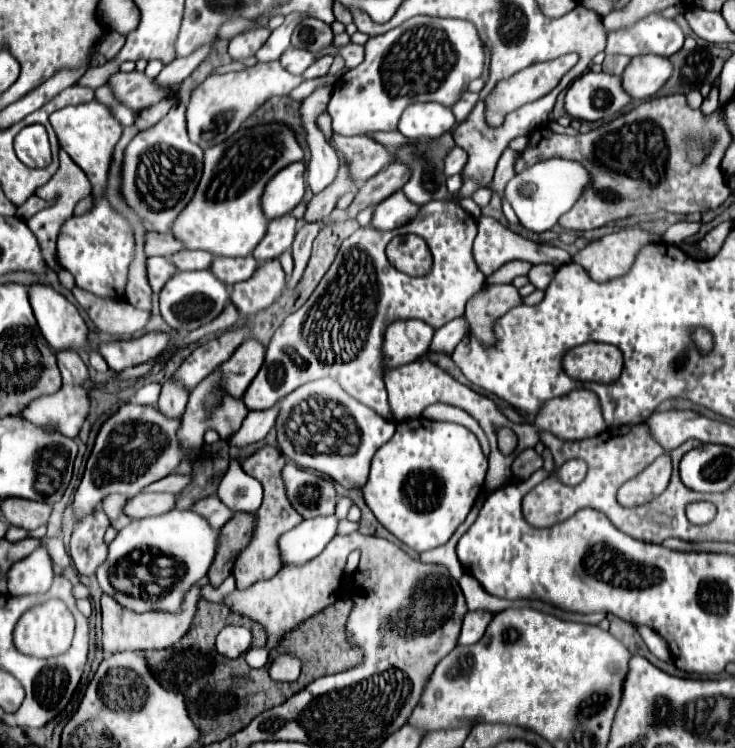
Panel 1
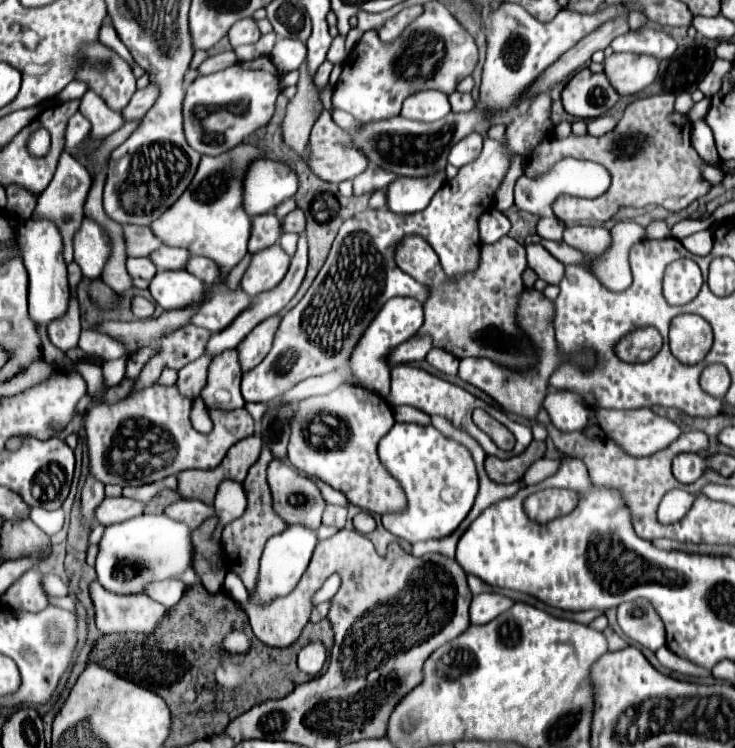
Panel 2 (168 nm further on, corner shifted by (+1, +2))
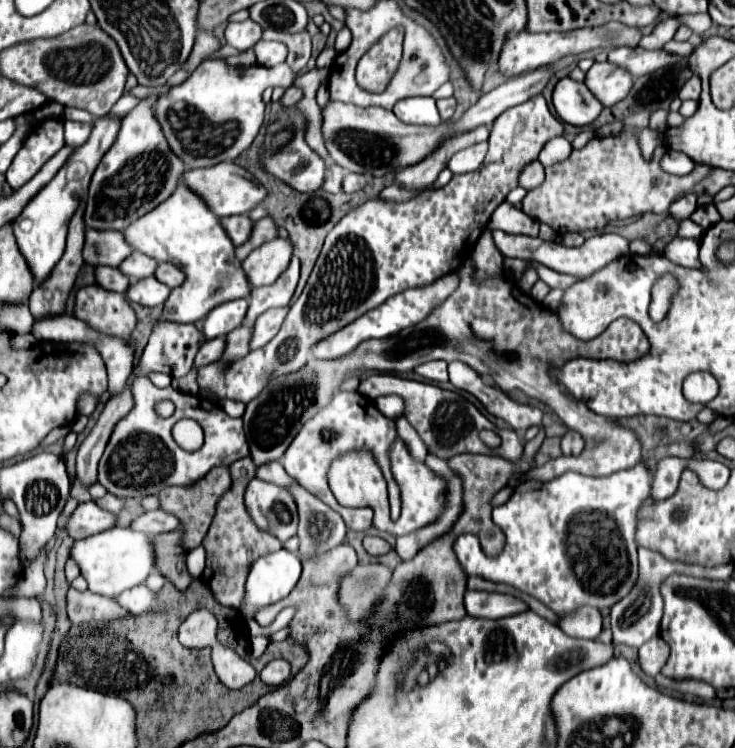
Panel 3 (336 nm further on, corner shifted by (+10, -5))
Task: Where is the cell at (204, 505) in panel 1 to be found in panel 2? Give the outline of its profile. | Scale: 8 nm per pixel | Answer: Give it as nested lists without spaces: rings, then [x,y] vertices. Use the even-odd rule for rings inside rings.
[[[182,498],[182,500],[174,502],[174,504],[170,504],[170,508],[166,508],[164,514],[174,518],[174,520],[182,520],[184,524],[190,524],[192,530],[196,530],[204,520],[216,516],[216,510],[214,510],[214,506],[204,504],[200,500]]]

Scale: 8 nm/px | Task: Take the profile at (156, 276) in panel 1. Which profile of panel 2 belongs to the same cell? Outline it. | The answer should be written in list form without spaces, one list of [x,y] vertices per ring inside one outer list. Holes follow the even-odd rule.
[[[128,258],[126,266],[136,288],[148,288],[154,274],[158,272],[156,264],[150,258]]]

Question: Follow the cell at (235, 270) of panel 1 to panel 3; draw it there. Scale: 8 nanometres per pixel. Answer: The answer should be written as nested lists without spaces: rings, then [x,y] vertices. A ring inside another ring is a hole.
[[[157,263],[157,269],[155,269],[153,277],[159,279],[161,283],[165,283],[167,287],[179,287],[185,279],[183,273],[177,267],[173,267],[171,263]]]

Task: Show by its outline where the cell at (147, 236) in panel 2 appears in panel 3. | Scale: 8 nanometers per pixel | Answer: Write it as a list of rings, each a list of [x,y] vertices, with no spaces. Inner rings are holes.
[[[85,231],[83,259],[89,265],[109,265],[117,267],[125,257],[129,257],[133,249],[125,243],[121,231]]]

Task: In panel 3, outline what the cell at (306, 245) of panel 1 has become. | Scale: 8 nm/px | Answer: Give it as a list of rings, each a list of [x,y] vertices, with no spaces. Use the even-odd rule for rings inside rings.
[[[293,255],[287,271],[281,275],[281,279],[277,279],[277,283],[269,285],[269,287],[257,287],[251,291],[249,295],[249,311],[245,315],[245,323],[253,323],[261,313],[265,313],[271,307],[285,307],[289,305],[295,287],[299,281],[299,259]]]

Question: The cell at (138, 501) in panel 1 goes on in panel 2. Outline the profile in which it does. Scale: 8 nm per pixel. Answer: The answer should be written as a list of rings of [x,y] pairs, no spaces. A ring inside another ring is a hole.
[[[104,498],[104,502],[98,506],[96,518],[100,524],[110,526],[110,524],[118,524],[130,518],[136,518],[140,514],[144,514],[146,504],[140,500],[132,500],[132,498]]]

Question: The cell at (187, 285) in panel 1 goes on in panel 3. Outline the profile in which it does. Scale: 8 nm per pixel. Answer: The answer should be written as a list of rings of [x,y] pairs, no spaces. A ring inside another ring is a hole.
[[[155,277],[133,281],[125,291],[129,301],[139,303],[139,305],[147,305],[147,307],[155,307],[155,305],[165,303],[169,293],[171,293],[171,289],[165,287],[163,283],[159,283]]]

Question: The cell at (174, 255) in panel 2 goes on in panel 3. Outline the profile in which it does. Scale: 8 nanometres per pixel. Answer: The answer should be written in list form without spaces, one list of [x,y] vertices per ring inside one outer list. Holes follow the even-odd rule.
[[[133,253],[133,255],[129,255],[129,259],[119,263],[121,273],[125,273],[131,281],[139,281],[139,279],[151,277],[155,267],[157,267],[157,261],[147,257],[147,255],[143,255],[143,253]]]

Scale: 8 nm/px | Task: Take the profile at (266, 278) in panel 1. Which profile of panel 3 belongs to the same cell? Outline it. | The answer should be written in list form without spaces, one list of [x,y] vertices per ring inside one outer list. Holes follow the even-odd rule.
[[[275,237],[273,241],[257,247],[243,261],[243,269],[253,287],[271,285],[277,277],[287,269],[293,255],[293,243],[283,237]]]

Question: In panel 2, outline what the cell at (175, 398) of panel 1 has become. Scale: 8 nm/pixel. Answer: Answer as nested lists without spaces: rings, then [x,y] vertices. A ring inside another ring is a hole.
[[[200,356],[198,360],[190,362],[188,366],[184,366],[182,370],[178,370],[178,380],[176,380],[176,386],[178,386],[178,392],[190,400],[194,400],[200,390],[204,388],[206,384],[206,372],[208,372],[208,364],[210,360],[206,360],[206,356]]]

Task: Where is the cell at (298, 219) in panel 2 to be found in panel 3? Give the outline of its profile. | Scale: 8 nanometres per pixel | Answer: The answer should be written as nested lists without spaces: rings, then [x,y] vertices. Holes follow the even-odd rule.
[[[263,217],[263,219],[255,221],[255,225],[253,225],[253,231],[251,231],[249,239],[247,239],[241,247],[237,247],[237,249],[235,249],[237,259],[239,259],[239,261],[243,261],[243,259],[253,251],[253,249],[261,247],[263,243],[267,243],[267,241],[271,241],[271,239],[275,239],[275,237],[277,237],[277,225],[273,223],[273,219]]]

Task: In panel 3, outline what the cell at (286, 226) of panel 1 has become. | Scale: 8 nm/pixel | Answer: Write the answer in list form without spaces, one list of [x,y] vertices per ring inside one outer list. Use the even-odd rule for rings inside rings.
[[[233,215],[233,217],[223,217],[219,219],[221,221],[221,227],[225,229],[225,233],[229,235],[229,239],[235,243],[235,245],[241,245],[247,241],[249,233],[251,233],[251,227],[253,227],[253,221],[247,217],[247,215]]]

